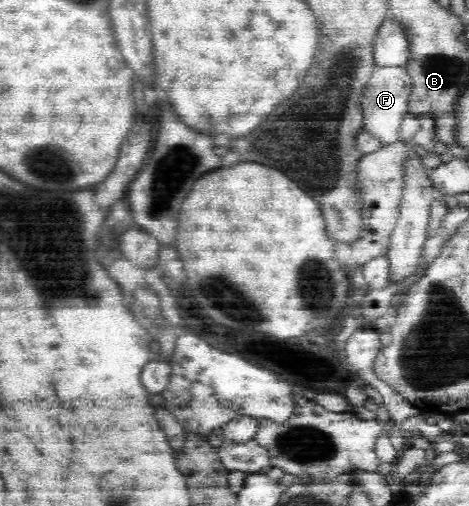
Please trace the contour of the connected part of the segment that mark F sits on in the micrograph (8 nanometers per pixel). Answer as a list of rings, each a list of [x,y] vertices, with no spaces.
[[[375,67],[369,85],[364,90],[364,129],[381,143],[381,147],[400,141],[400,123],[406,115],[408,98],[414,89],[411,73],[406,67]]]

